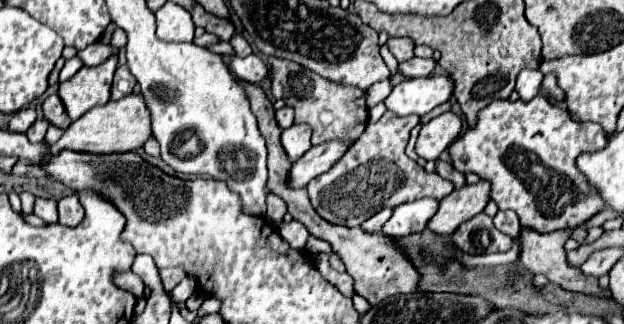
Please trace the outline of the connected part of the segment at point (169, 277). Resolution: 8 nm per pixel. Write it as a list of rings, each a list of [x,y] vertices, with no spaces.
[[[162,269],[162,271],[160,271],[160,279],[162,279],[166,291],[172,291],[184,277],[186,277],[186,275],[184,275],[182,269]]]

